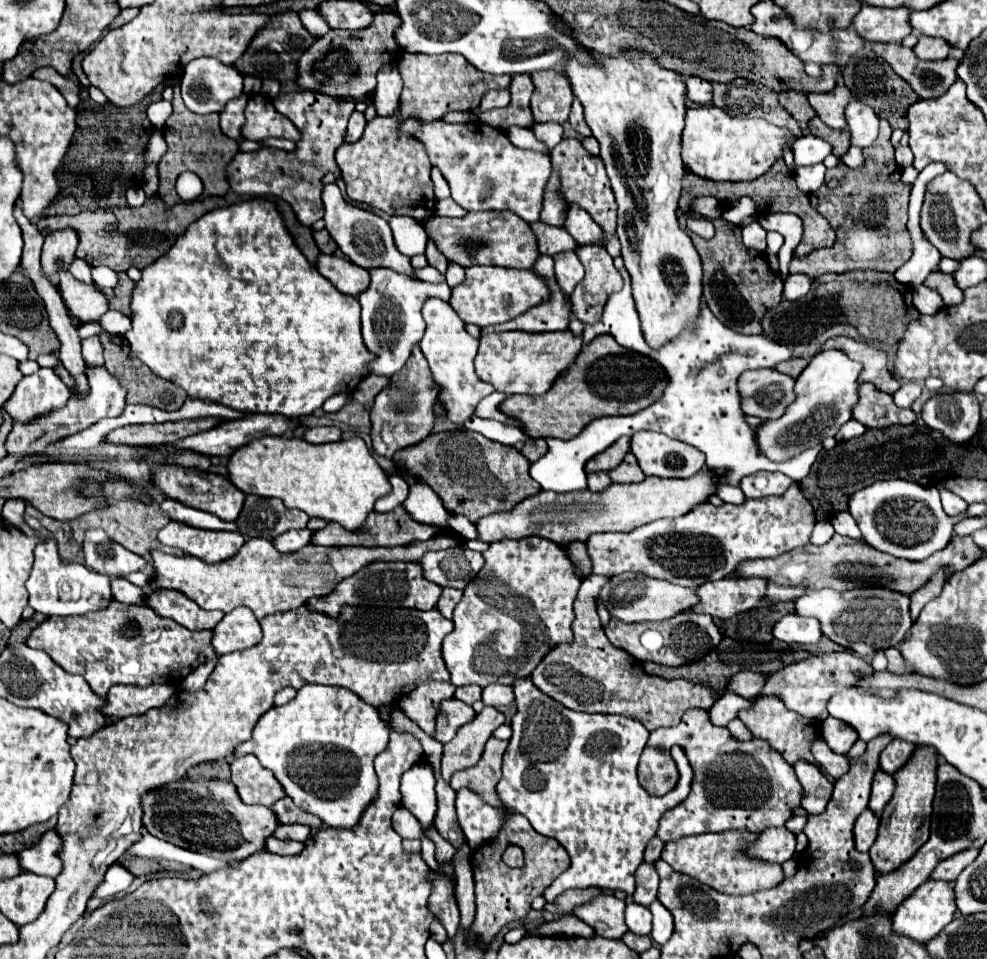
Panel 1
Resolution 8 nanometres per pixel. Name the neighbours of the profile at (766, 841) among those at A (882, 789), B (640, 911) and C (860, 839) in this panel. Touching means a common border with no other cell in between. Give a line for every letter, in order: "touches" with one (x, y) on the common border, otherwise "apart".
A: apart
B: apart
C: apart

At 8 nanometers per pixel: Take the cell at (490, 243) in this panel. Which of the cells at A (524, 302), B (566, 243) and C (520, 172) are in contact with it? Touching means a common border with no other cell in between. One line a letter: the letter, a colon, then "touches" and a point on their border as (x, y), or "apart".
A: touches (499, 266)
B: touches (534, 237)
C: touches (501, 210)

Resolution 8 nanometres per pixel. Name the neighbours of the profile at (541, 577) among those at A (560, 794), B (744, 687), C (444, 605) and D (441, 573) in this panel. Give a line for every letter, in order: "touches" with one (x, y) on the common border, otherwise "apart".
A: touches (518, 678)
B: touches (571, 630)
C: touches (456, 604)
D: touches (477, 573)

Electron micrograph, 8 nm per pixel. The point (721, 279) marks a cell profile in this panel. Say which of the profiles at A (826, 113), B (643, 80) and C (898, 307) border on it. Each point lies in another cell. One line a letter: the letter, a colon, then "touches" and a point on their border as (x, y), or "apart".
A: apart
B: touches (700, 263)
C: touches (764, 314)

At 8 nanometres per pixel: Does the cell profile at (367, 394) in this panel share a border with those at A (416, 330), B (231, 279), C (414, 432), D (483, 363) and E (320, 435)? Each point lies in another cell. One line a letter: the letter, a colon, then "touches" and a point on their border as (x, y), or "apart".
A: touches (379, 374)
B: touches (360, 382)
C: touches (378, 392)
D: apart
E: apart

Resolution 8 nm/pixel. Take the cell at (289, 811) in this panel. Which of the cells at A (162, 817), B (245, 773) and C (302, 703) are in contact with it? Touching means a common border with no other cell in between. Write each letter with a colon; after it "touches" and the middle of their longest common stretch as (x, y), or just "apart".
A: touches (274, 814)
B: touches (278, 800)
C: touches (304, 809)

